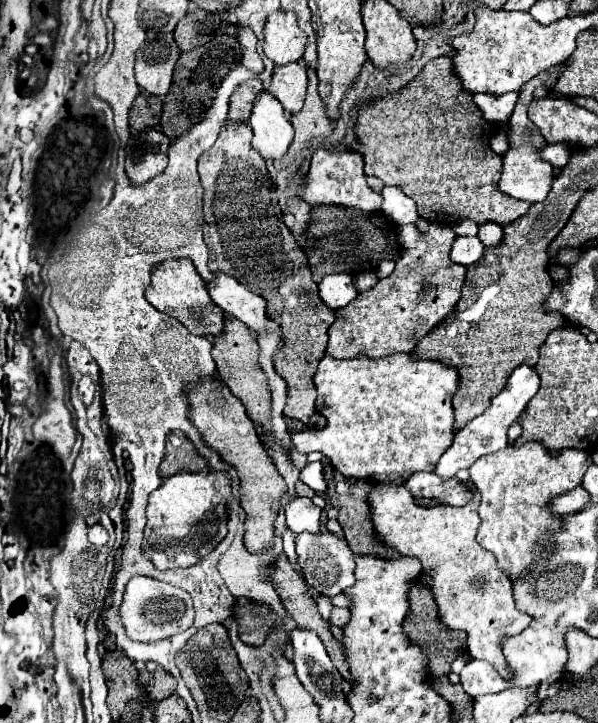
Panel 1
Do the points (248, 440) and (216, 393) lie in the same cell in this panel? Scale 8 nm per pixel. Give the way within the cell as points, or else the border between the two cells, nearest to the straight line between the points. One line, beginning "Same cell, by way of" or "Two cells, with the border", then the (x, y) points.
Same cell, by way of (238, 440)

